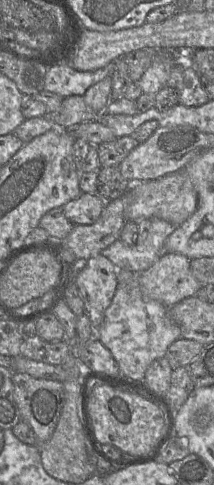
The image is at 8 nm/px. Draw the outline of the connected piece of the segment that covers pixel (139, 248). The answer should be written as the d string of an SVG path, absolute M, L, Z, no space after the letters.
M159 218L149 220L151 221L150 233L142 243L129 246L118 239L100 254L118 270L128 269L139 274L149 269L164 254L165 241L176 229L176 226Z

